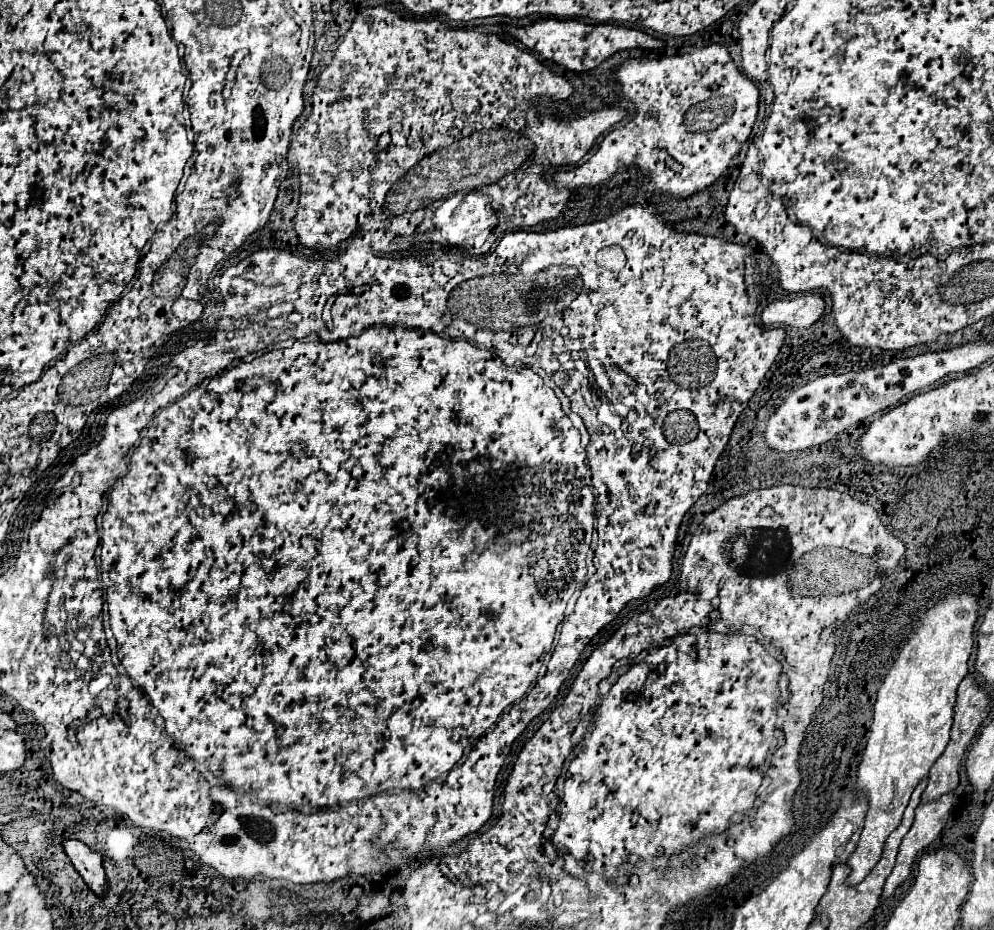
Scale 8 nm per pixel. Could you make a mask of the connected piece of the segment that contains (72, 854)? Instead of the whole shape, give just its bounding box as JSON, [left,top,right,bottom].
[62,839,106,895]

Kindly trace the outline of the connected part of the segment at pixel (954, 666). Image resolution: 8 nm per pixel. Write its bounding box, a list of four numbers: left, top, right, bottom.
[846,595,978,885]

